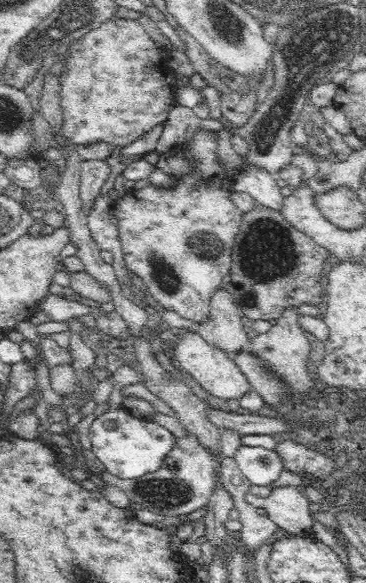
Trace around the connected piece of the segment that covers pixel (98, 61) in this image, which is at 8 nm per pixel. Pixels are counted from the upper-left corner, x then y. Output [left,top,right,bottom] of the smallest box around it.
[59,17,178,149]

